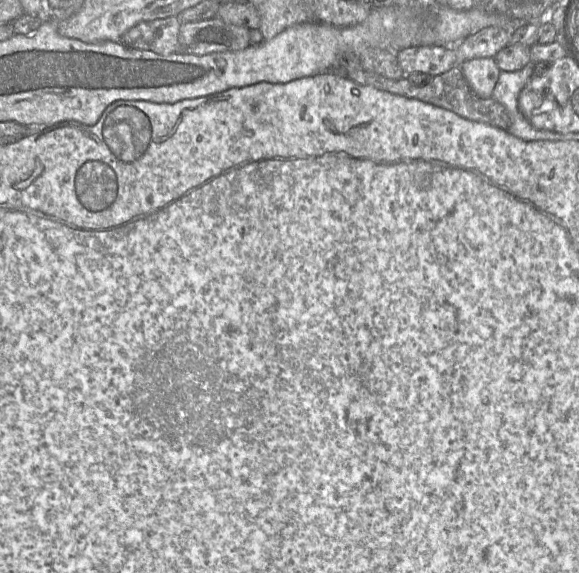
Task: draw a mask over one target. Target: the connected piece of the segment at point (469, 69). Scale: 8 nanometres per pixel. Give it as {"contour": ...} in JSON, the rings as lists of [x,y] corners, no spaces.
{"contour":[[[493,57],[475,58],[459,66],[471,89],[482,98],[492,96],[501,69]]]}

